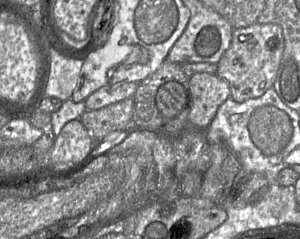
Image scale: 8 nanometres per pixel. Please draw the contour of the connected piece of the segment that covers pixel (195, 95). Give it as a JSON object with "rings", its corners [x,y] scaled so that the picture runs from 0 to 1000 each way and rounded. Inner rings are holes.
{"rings":[[[650,305],[630,322],[633,456],[627,515],[690,536],[730,444],[767,406],[760,347],[723,310]]]}

